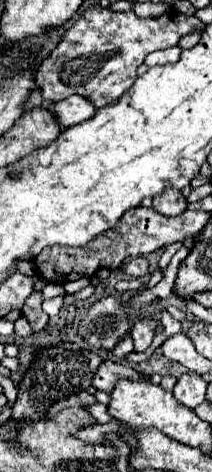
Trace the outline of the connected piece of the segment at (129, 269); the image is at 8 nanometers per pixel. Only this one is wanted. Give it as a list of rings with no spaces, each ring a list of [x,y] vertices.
[[[136,257],[136,259],[128,261],[122,267],[122,271],[128,273],[130,277],[144,277],[144,275],[148,275],[148,261],[144,257]]]

